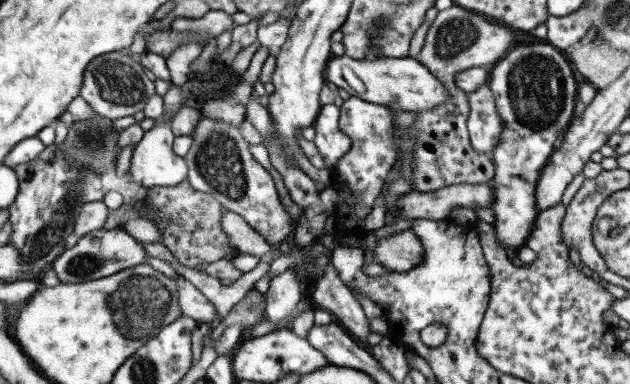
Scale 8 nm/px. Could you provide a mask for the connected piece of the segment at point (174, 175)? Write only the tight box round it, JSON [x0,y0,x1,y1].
[128,110,187,188]

